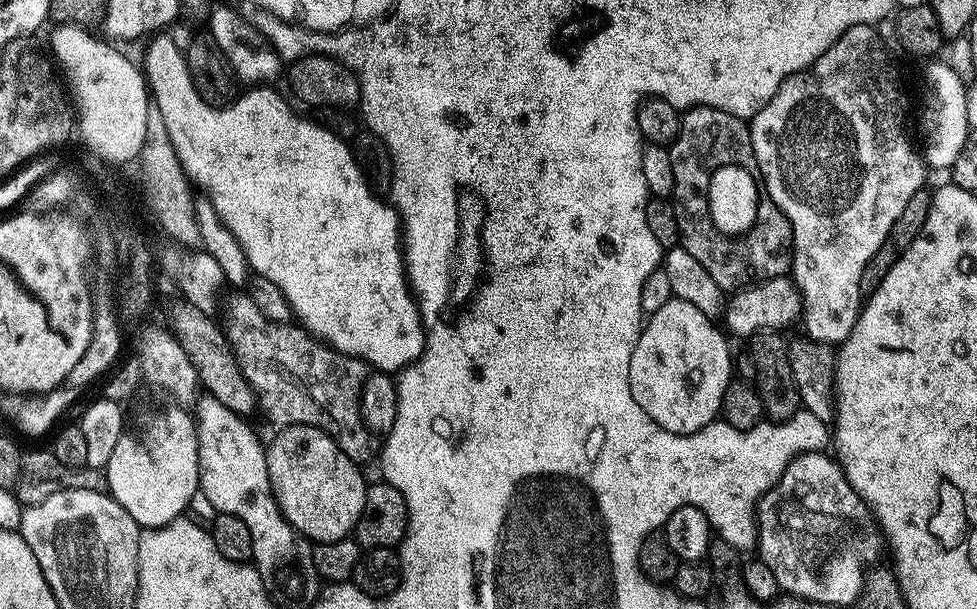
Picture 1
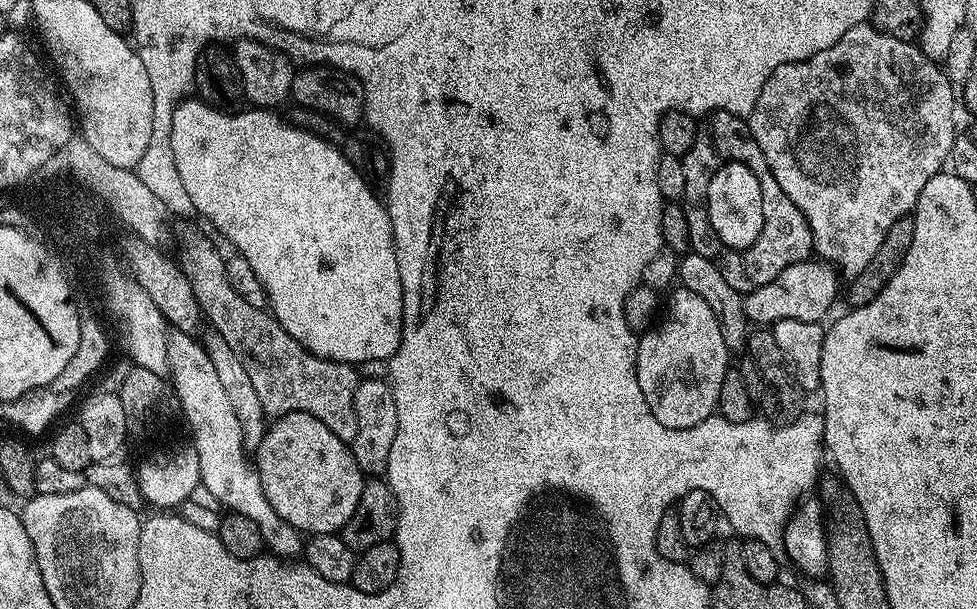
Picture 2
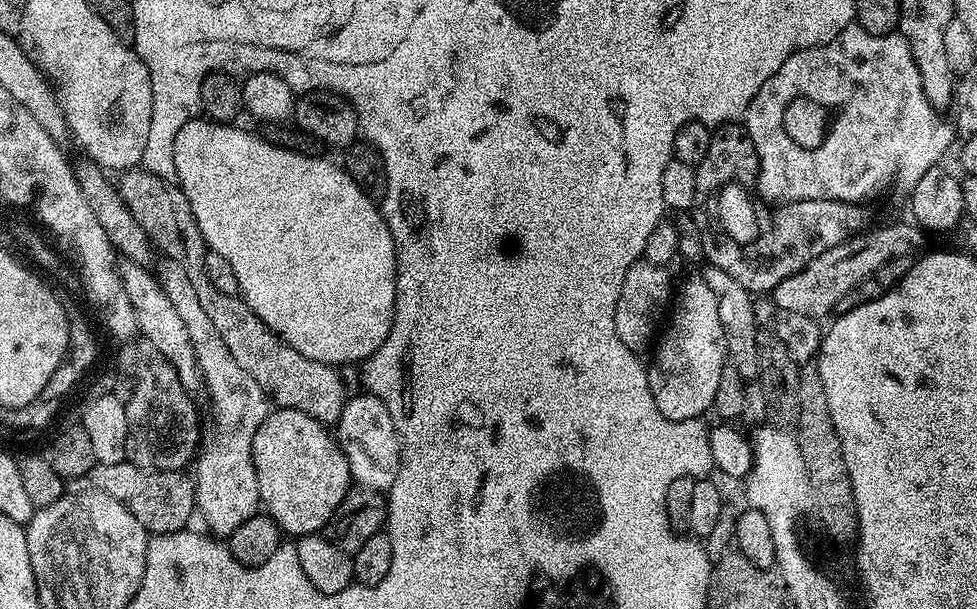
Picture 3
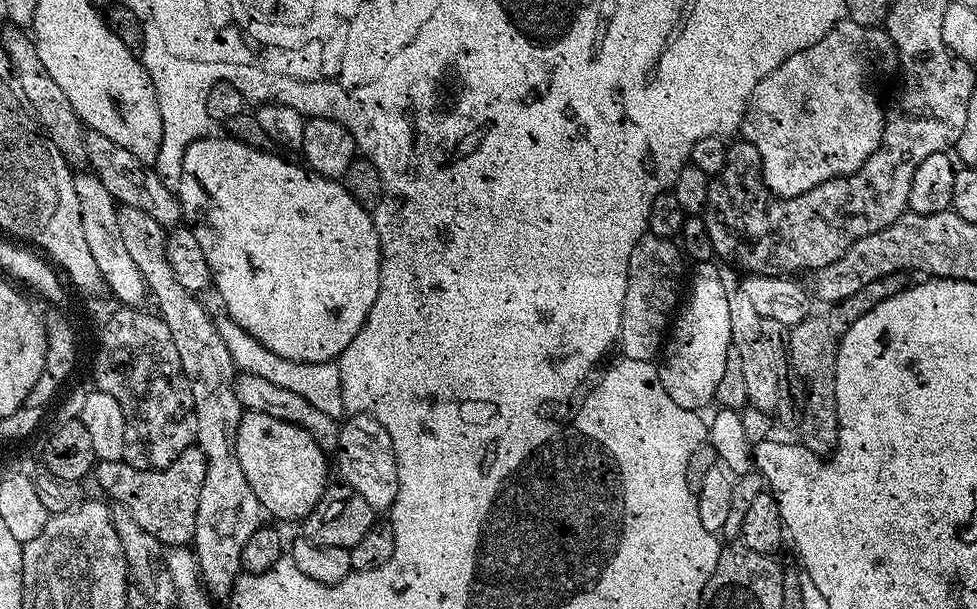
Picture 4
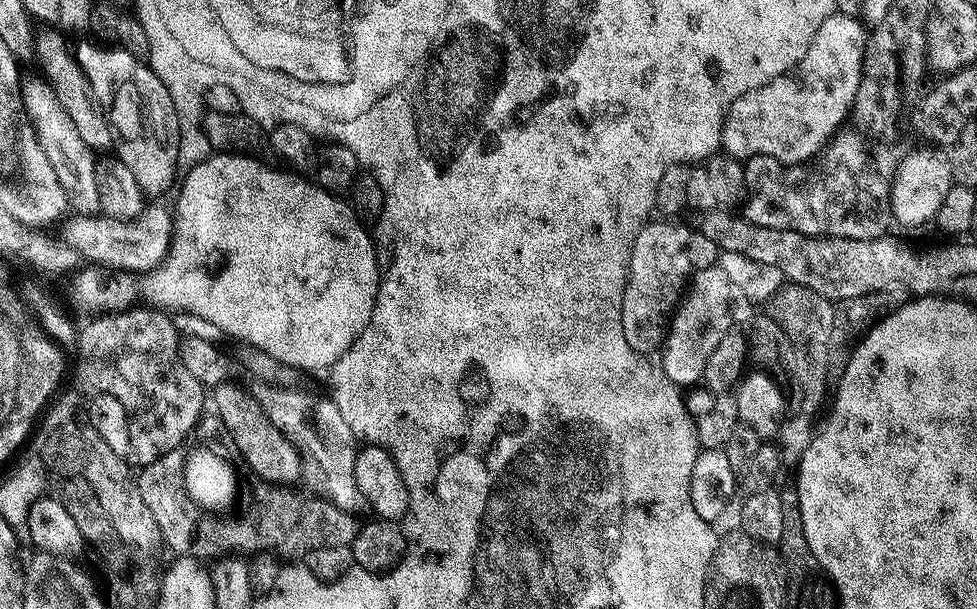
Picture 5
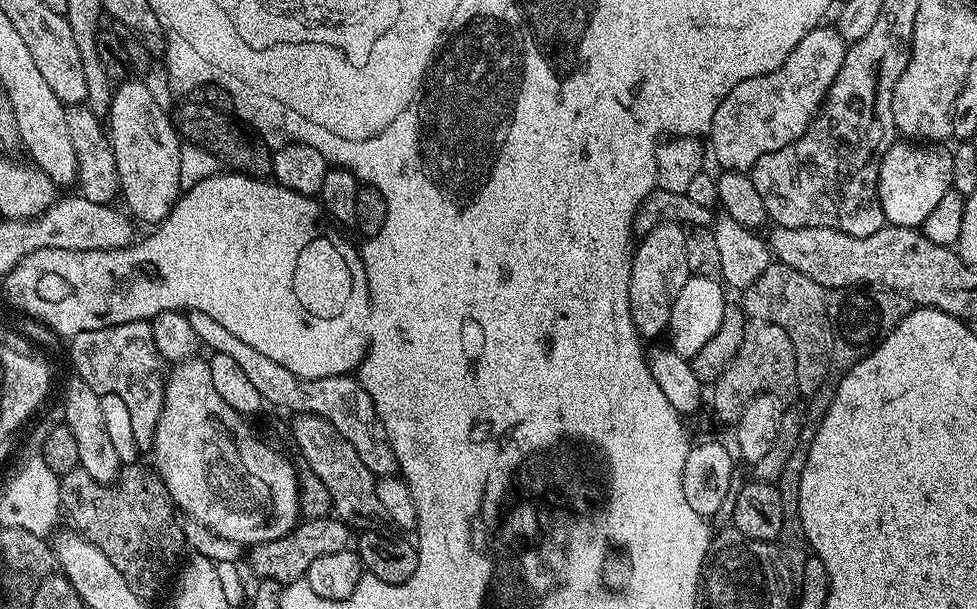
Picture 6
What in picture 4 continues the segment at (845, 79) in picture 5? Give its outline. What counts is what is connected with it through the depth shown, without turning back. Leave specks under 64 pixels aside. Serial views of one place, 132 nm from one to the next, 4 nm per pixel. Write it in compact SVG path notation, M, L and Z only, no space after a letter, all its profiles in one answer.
M844 18L835 24L834 30L830 30L826 38L813 42L809 48L801 48L798 54L788 56L786 62L782 62L774 71L756 81L754 94L749 97L748 109L744 112L742 136L758 150L762 179L773 197L801 196L806 190L814 190L814 186L833 180L835 176L853 176L874 153L880 150L880 144L884 140L886 112L883 107L880 109L880 92L876 89L876 75L879 74L880 63L884 59L891 60L891 62L897 59L897 51L892 47L892 39L888 37L887 31L883 27L858 26L858 22Z

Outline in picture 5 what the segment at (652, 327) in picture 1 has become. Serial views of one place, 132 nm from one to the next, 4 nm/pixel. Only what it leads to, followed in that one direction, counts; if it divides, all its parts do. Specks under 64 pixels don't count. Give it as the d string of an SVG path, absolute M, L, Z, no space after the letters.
M719 266L697 268L691 273L686 291L676 305L676 311L672 313L672 323L668 326L668 334L662 345L662 370L672 384L699 385L703 381L706 362L710 362L714 346L718 346L718 342L722 342L722 338L733 327L732 300L734 301L732 283L730 278L726 278L726 274L722 274Z

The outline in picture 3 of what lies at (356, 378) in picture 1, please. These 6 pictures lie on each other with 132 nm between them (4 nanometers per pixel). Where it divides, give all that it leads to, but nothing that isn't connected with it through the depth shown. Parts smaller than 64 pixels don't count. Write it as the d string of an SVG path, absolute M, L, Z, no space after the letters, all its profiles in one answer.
M137 166L125 171L118 180L122 202L134 214L134 222L146 230L149 241L157 249L164 251L167 259L173 260L182 270L186 270L186 278L198 293L198 302L206 309L210 322L222 334L222 342L226 342L230 354L234 354L234 362L262 386L269 401L276 408L293 408L302 410L302 414L310 414L319 424L335 425L340 419L346 391L344 380L331 364L314 362L306 358L306 354L298 354L289 344L281 341L276 333L271 332L265 324L246 306L239 296L222 296L214 290L214 282L210 282L208 272L204 268L206 245L202 238L202 230L198 230L198 222L194 218L194 210L190 210L190 202L186 202L186 194L175 183L158 178Z

